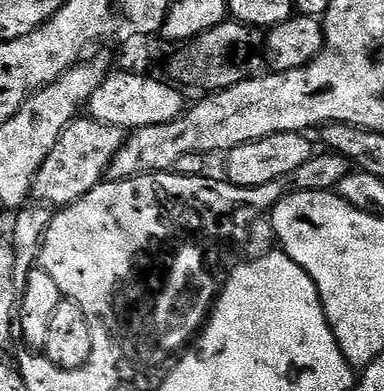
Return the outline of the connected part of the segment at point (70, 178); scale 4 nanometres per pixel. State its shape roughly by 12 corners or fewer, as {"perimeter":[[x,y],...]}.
{"perimeter":[[78,118],[35,174],[60,210],[106,179],[126,129]]}

